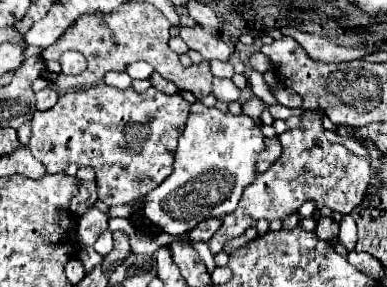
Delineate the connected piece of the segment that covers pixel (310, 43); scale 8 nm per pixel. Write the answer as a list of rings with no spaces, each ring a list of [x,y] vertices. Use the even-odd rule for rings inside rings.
[[[282,27],[282,33],[296,39],[306,49],[310,59],[318,59],[318,61],[324,61],[324,63],[356,61],[356,59],[362,59],[366,55],[366,51],[362,51],[362,49],[340,47],[340,45],[320,37],[320,35],[304,33],[304,31],[300,31],[300,27]]]

